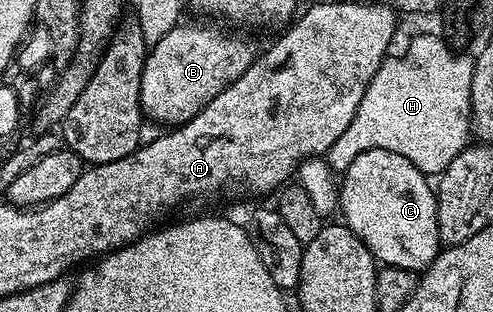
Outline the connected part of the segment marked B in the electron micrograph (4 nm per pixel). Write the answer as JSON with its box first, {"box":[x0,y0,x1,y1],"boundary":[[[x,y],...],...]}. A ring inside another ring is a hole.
{"box":[141,23,259,127],"boundary":[[[178,23],[174,29],[167,31],[167,35],[163,35],[163,39],[159,39],[159,43],[151,46],[145,54],[141,76],[141,112],[148,120],[150,117],[151,120],[165,125],[161,127],[186,125],[188,121],[195,119],[195,115],[199,115],[199,111],[203,111],[203,107],[207,107],[207,103],[215,99],[215,95],[231,87],[231,83],[235,83],[235,79],[239,79],[239,75],[243,75],[243,71],[251,67],[259,53],[259,49],[247,38],[240,37],[237,33],[221,34],[213,25],[185,24]]]}

